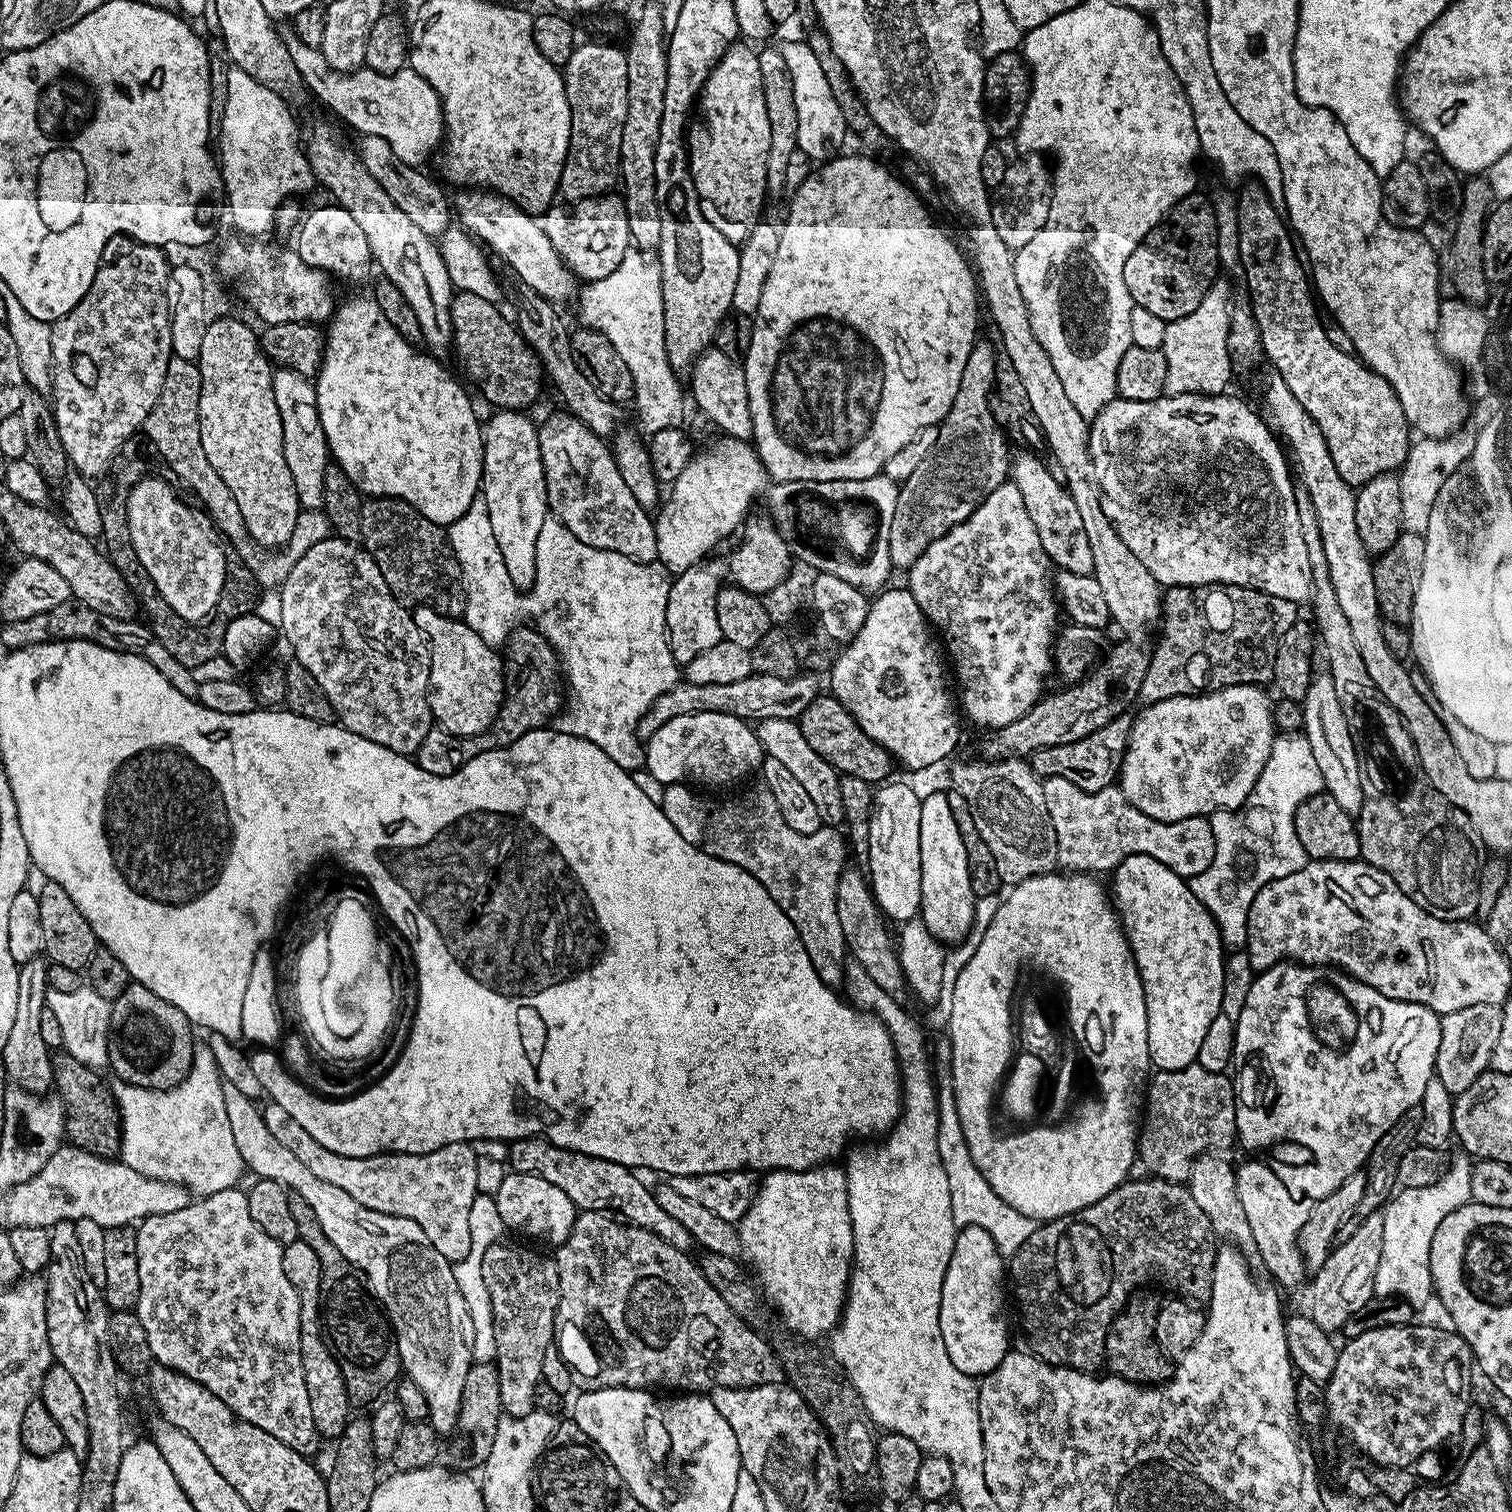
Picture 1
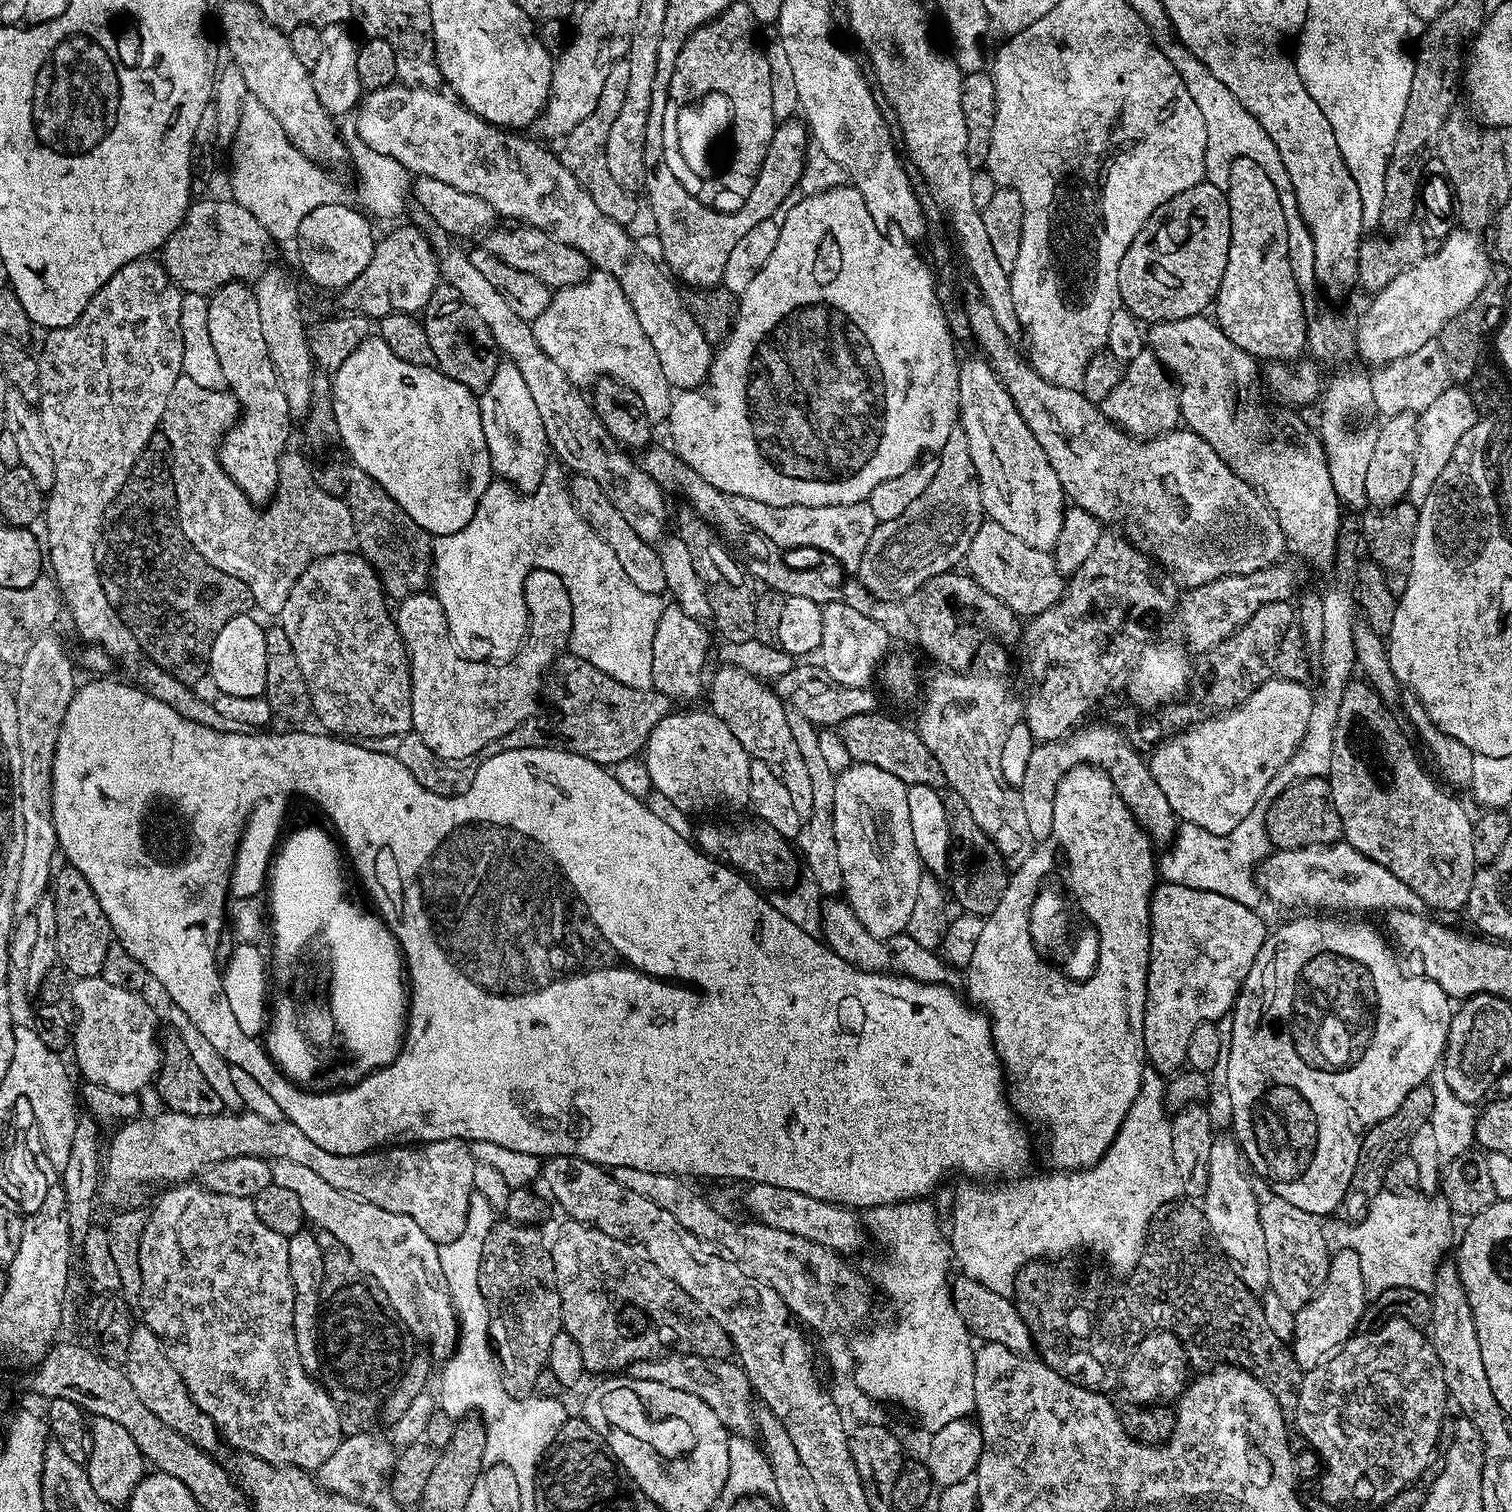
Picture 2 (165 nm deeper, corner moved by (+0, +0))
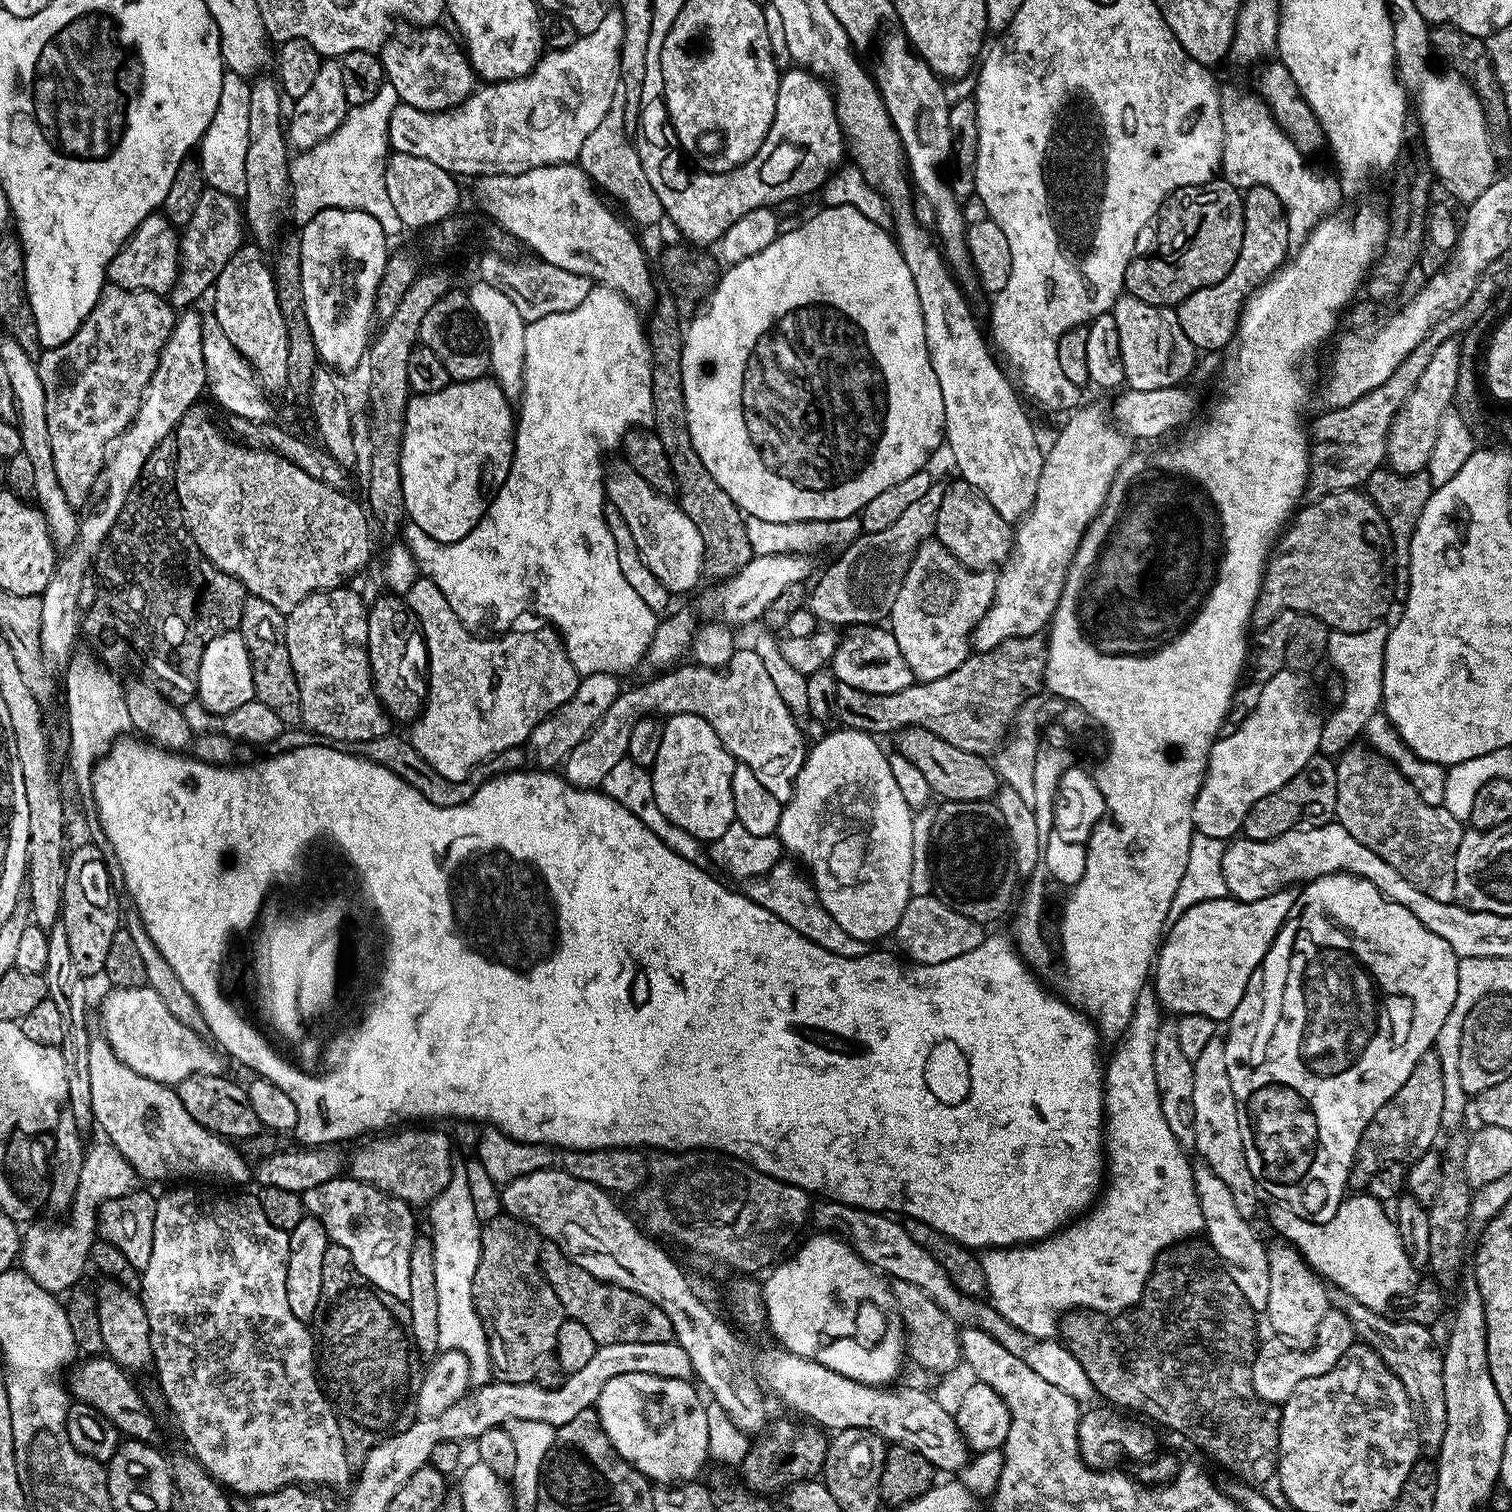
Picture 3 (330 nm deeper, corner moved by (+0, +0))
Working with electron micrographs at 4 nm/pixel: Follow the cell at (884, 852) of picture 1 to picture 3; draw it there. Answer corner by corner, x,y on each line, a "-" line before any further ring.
843,726
827,734
829,736
807,749
792,796
780,810
778,837
783,851
795,857
810,873
822,906
826,906
830,918
834,918
850,938
871,942
883,936
891,937
902,918
902,910
906,910
913,897
910,876
914,862
914,808
910,801
902,798
898,782
894,782
894,774
890,774
888,756
876,745
875,735

